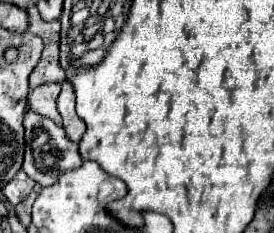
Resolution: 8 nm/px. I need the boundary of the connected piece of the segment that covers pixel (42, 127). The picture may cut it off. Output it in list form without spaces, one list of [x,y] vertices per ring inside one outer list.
[[[29,109],[25,113],[25,161],[23,161],[23,171],[35,183],[39,183],[43,187],[43,185],[53,185],[55,183],[55,171],[63,173],[67,169],[75,169],[79,165],[81,165],[81,157],[79,157],[77,145],[67,141],[67,137],[63,137],[63,127]]]

